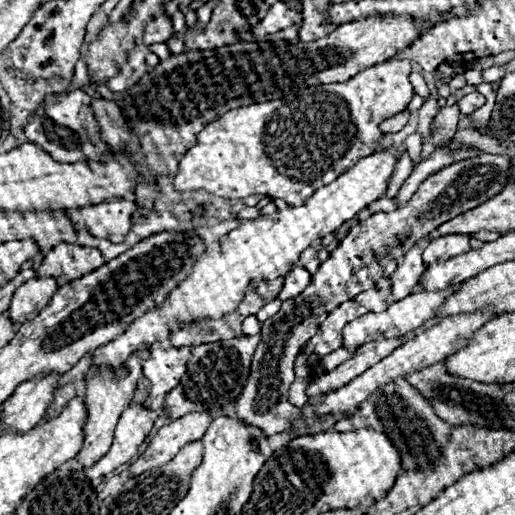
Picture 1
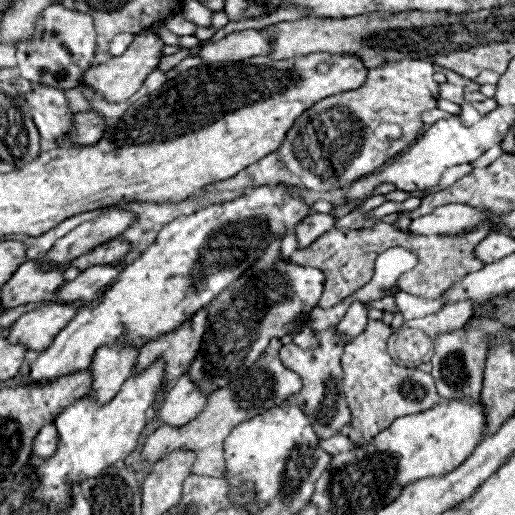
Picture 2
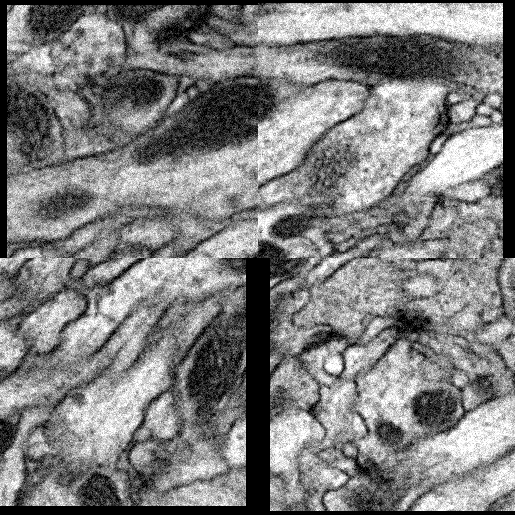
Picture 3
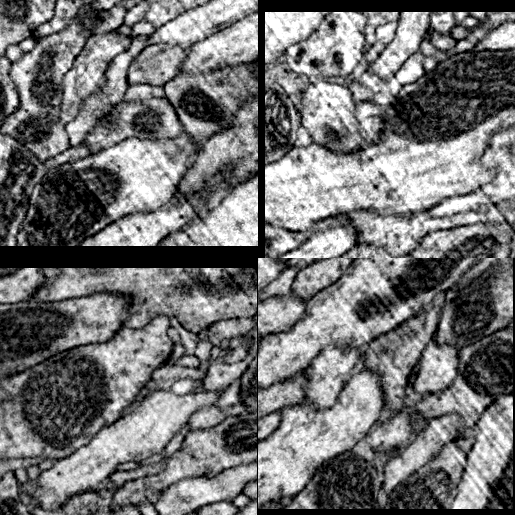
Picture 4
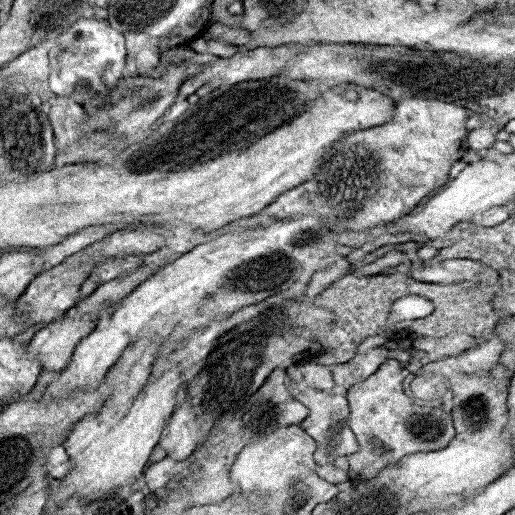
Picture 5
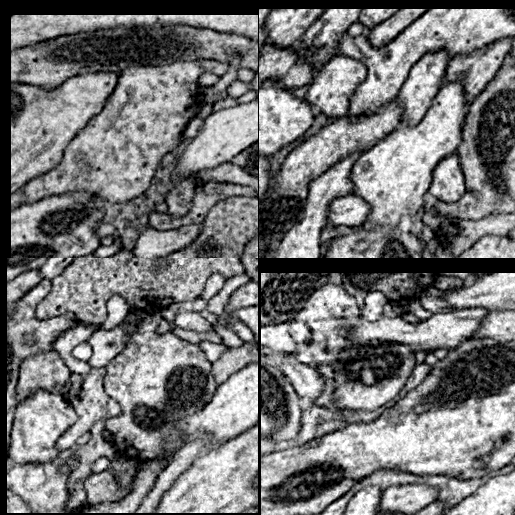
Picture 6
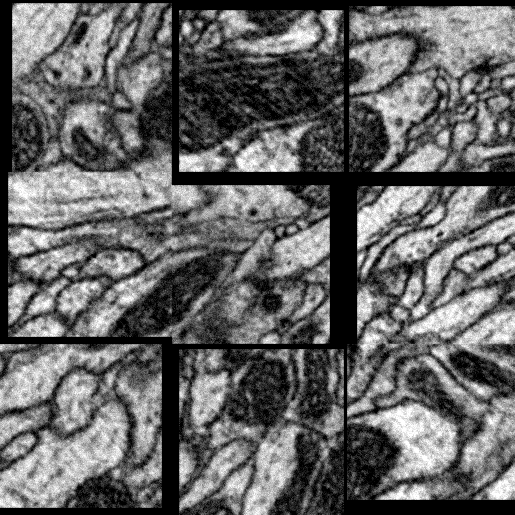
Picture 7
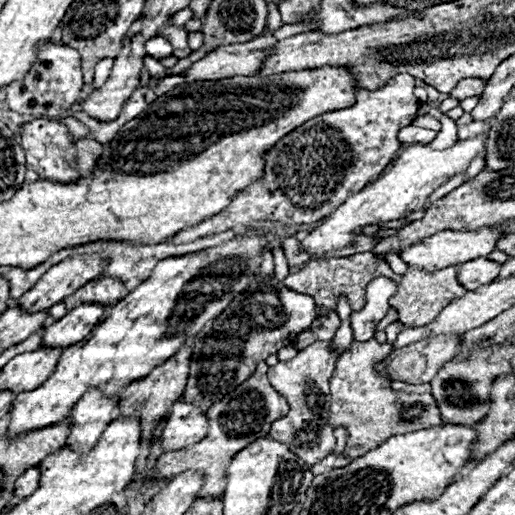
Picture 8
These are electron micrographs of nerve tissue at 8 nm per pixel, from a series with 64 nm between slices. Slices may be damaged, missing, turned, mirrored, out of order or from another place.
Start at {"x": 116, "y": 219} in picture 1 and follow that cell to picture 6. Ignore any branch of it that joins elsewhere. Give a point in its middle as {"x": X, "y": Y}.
{"x": 117, "y": 155}

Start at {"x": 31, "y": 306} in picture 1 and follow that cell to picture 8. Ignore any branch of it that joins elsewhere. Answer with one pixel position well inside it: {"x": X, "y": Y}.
{"x": 75, "y": 324}

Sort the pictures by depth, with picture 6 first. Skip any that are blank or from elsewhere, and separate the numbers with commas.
6, 3, 5, 2, 8, 4, 7, 1

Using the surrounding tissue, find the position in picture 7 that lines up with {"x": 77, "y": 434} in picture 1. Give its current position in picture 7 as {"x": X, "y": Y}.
{"x": 114, "y": 447}

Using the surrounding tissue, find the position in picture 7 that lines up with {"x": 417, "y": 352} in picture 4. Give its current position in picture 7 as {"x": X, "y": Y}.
{"x": 184, "y": 385}

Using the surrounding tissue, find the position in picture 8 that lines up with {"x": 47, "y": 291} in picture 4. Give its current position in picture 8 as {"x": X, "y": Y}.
{"x": 289, "y": 59}

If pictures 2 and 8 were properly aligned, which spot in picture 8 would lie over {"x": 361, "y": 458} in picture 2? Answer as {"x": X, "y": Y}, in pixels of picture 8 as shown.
{"x": 349, "y": 477}

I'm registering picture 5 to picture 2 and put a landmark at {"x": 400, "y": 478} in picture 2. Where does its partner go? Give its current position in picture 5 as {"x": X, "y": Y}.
{"x": 404, "y": 511}

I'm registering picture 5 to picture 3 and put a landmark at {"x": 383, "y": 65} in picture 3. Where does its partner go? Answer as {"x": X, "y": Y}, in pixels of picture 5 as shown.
{"x": 405, "y": 78}

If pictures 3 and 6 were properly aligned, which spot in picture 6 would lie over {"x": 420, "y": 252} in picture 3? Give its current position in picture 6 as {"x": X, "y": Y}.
{"x": 185, "y": 238}

